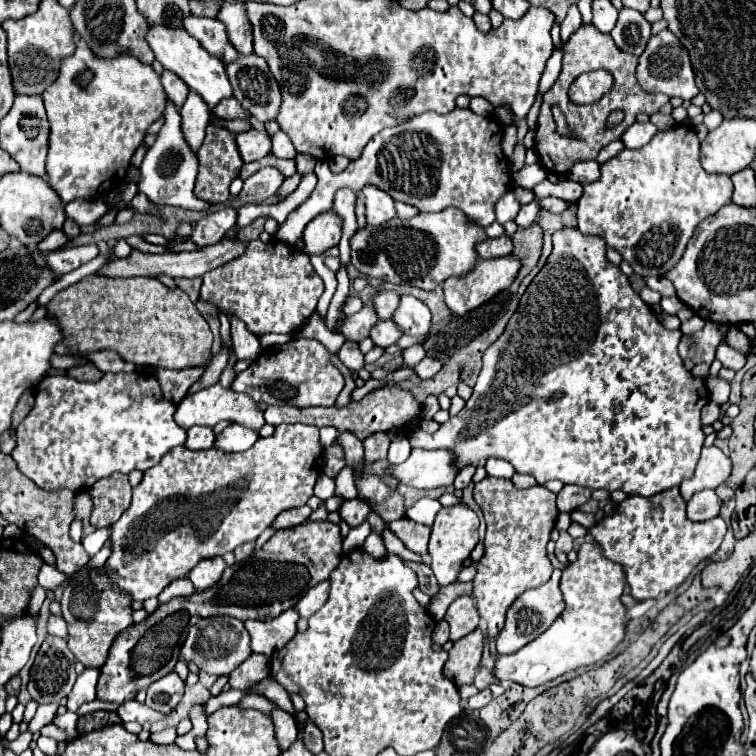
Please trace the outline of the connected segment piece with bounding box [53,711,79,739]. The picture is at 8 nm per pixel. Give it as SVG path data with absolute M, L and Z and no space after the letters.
M67 711L66 713L63 713L63 715L57 715L57 717L53 719L53 723L55 723L57 727L61 727L61 729L69 735L69 739L73 739L73 737L77 737L77 731L75 731L77 719L79 719L77 713Z

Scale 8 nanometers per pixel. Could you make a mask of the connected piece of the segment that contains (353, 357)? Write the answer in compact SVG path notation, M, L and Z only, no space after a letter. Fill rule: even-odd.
M345 341L343 347L339 349L337 357L339 357L339 361L343 361L343 365L345 365L347 369L351 369L351 371L363 367L363 353L359 351L359 345L357 345L357 343Z

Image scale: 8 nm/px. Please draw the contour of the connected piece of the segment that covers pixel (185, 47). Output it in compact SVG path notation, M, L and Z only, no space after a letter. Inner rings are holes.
M151 25L145 39L147 39L151 51L155 53L155 59L167 71L173 71L175 75L179 75L189 85L191 91L195 91L203 97L203 101L209 107L215 107L221 99L231 97L231 85L229 85L225 65L221 63L221 59L211 57L211 53L207 53L203 49L203 45L199 45L199 41L195 37L191 37L185 29L167 29L165 25Z

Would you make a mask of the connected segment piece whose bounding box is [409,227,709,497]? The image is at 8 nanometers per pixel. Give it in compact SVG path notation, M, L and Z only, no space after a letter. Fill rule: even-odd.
M559 229L553 233L553 253L549 255L545 267L537 273L537 277L527 287L525 295L519 301L517 313L509 319L503 335L485 349L483 353L483 369L477 377L477 385L473 387L471 399L465 403L465 407L459 411L459 415L451 417L447 423L439 427L437 433L429 435L421 429L411 433L409 443L413 447L423 449L451 449L459 457L459 467L465 467L469 463L477 463L489 457L499 457L509 461L517 473L533 475L537 483L545 483L551 479L557 479L561 483L573 483L587 489L607 489L607 491L625 491L627 495L643 495L651 497L655 493L661 493L663 489L677 487L683 479L689 479L695 471L695 465L699 461L701 449L703 449L703 431L701 431L701 407L709 403L709 393L705 389L705 381L695 377L691 371L683 367L683 361L679 357L677 345L681 341L681 331L669 331L665 329L651 307L641 301L641 297L631 289L629 279L621 273L619 267L607 261L605 257L605 241L601 237L589 237L579 233L577 229Z

